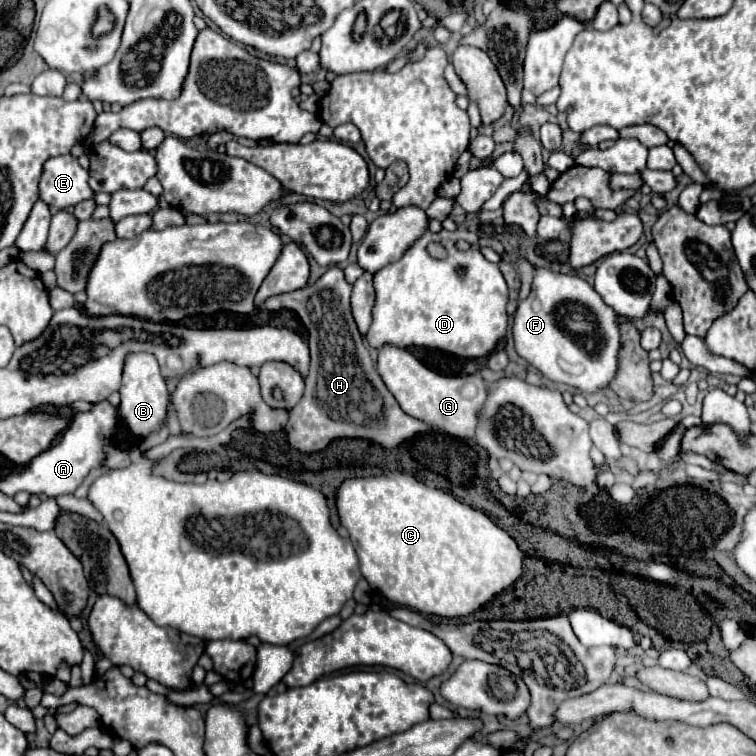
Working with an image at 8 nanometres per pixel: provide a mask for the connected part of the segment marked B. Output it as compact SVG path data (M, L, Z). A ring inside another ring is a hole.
M132 353L126 357L124 363L124 377L122 377L122 387L120 387L120 417L122 423L128 427L132 435L136 435L140 441L152 433L156 433L166 419L166 409L168 409L168 389L166 381L160 375L158 361L150 353Z

